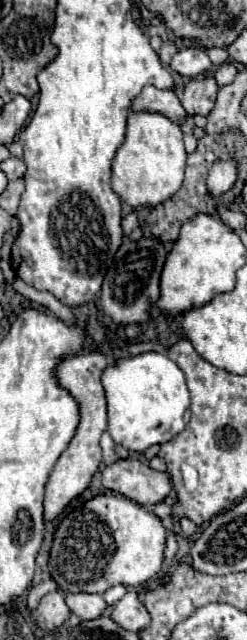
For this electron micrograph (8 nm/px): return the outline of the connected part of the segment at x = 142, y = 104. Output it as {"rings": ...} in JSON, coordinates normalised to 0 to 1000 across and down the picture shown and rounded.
{"rings":[[[587,136],[530,158],[530,173],[660,177],[717,192],[733,192],[733,186],[749,183],[749,170],[733,167],[717,148],[700,142],[668,142],[668,139],[636,139],[636,136]]]}

